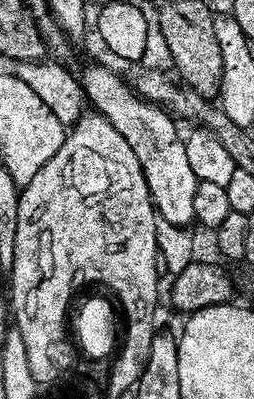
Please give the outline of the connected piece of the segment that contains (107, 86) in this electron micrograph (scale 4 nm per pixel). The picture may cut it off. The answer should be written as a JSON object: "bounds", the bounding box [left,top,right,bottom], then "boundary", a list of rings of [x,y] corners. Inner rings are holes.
{"bounds":[79,64,198,226],"boundary":[[[101,64],[91,65],[85,73],[80,73],[79,79],[88,103],[103,118],[107,118],[107,122],[111,122],[111,126],[123,134],[127,146],[135,150],[135,158],[139,158],[139,166],[145,175],[149,197],[153,199],[158,217],[182,226],[192,225],[195,220],[195,190],[198,180],[195,178],[195,170],[191,170],[187,162],[182,133],[177,133],[178,121],[164,108],[142,100],[126,81],[125,85],[111,69]]]}

